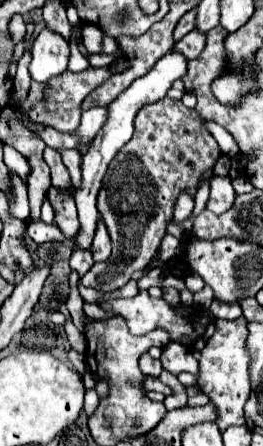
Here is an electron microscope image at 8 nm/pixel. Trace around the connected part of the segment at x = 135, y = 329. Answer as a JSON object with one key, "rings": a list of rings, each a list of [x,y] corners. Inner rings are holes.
{"rings":[[[139,291],[131,299],[115,299],[101,303],[101,307],[113,309],[115,315],[123,315],[127,319],[129,331],[135,335],[145,335],[145,331],[163,327],[169,331],[171,341],[181,341],[183,335],[191,341],[197,341],[205,333],[205,327],[197,321],[195,315],[177,317],[171,305],[167,305],[163,299],[149,297],[147,291]]]}

